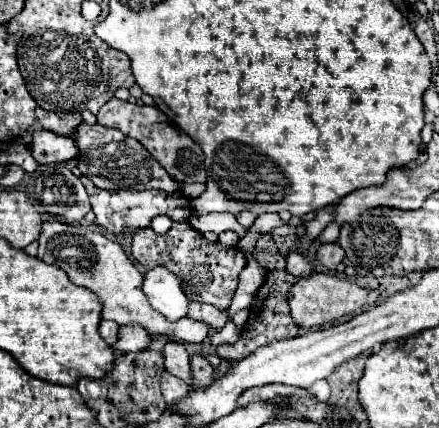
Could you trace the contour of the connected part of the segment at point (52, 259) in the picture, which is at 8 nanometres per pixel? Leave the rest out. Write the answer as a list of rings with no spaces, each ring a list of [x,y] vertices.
[[[56,219],[44,221],[38,243],[40,243],[38,257],[44,263],[64,269],[74,285],[84,285],[86,289],[92,289],[92,293],[98,295],[98,299],[102,301],[102,319],[116,321],[118,325],[136,323],[148,329],[150,335],[168,335],[184,343],[202,343],[208,337],[210,327],[202,325],[202,321],[192,321],[188,317],[182,317],[170,323],[156,309],[152,309],[148,297],[140,289],[142,273],[128,259],[120,243],[108,241],[104,235],[92,233],[86,227],[68,225]]]

